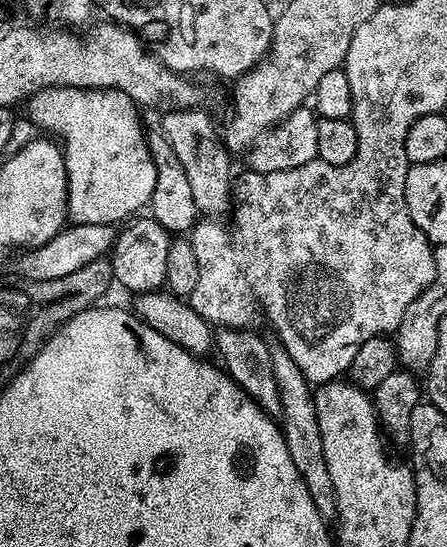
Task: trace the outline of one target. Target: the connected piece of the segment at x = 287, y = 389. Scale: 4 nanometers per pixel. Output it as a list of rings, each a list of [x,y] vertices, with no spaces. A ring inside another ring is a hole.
[[[283,349],[273,350],[272,355],[278,397],[282,403],[282,430],[286,449],[290,449],[290,457],[302,476],[302,481],[306,481],[306,490],[314,500],[314,509],[318,509],[318,513],[326,521],[335,520],[338,497],[334,489],[334,480],[330,477],[330,468],[326,466],[326,453],[322,450],[322,433],[318,429],[313,384],[308,382],[302,369],[294,365],[292,358]]]

